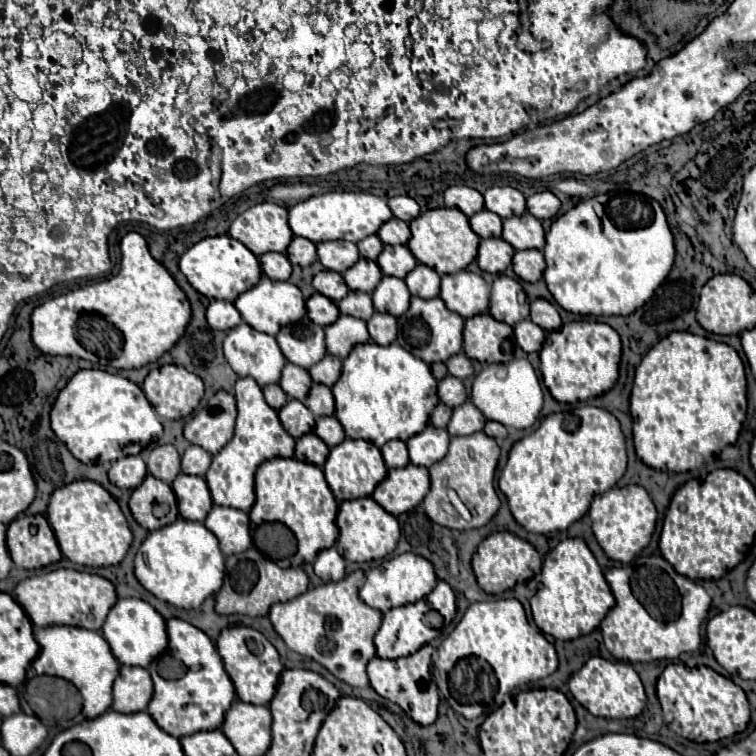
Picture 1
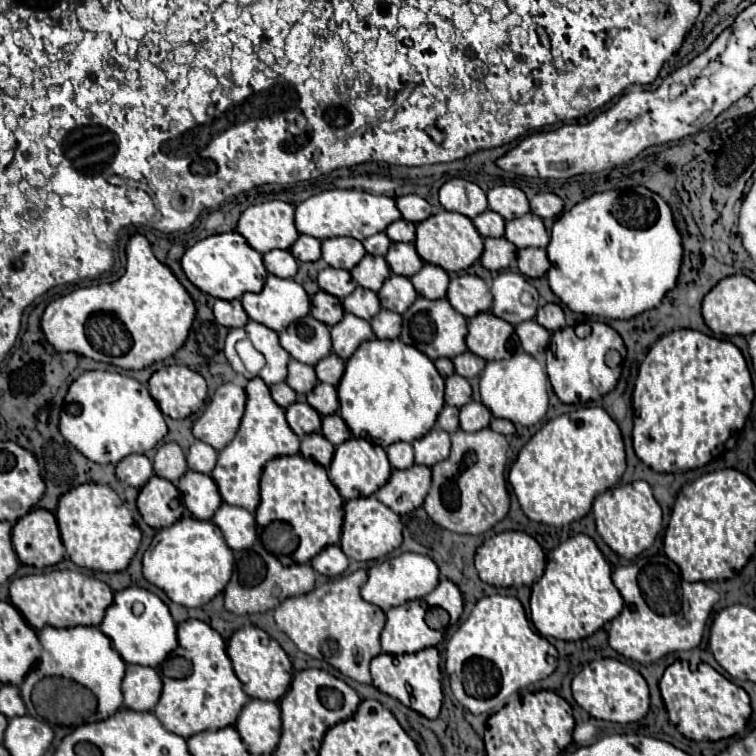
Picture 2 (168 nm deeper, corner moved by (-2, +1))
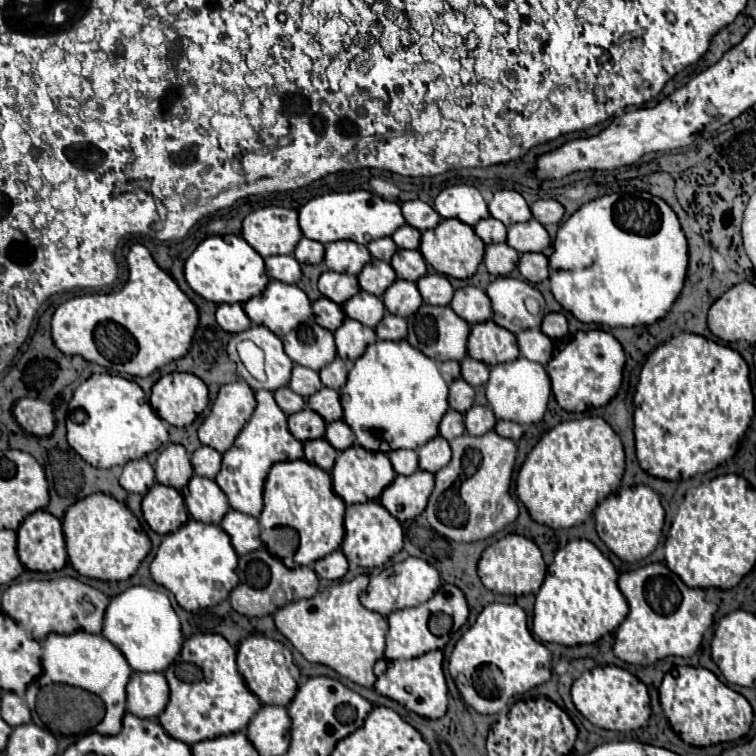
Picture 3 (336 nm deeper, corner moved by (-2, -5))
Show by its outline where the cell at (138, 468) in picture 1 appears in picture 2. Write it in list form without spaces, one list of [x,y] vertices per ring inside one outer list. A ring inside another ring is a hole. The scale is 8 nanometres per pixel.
[[[128,455],[122,459],[116,467],[118,481],[130,485],[130,487],[142,487],[152,477],[152,463],[146,455]]]

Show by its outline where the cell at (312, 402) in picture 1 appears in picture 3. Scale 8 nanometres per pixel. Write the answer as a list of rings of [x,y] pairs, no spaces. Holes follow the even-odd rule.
[[[322,387],[322,389],[316,391],[314,395],[310,395],[310,397],[306,399],[306,407],[312,409],[312,411],[316,411],[326,423],[342,419],[340,395],[338,395],[338,391],[330,389],[330,387]]]

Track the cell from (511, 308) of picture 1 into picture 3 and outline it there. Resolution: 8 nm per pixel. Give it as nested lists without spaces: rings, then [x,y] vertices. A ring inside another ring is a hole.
[[[496,277],[486,295],[492,301],[492,321],[506,327],[514,335],[524,329],[540,327],[544,317],[542,304],[545,299],[528,281],[514,277]]]

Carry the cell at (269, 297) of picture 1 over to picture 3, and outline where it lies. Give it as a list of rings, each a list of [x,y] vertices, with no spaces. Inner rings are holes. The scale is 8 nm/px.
[[[274,279],[262,295],[244,303],[244,311],[252,323],[268,327],[278,337],[284,337],[312,317],[312,305],[306,293],[296,285],[278,283]]]

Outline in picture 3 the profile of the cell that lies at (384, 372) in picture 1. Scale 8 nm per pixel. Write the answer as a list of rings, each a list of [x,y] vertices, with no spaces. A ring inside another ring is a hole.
[[[378,339],[354,361],[348,381],[340,389],[340,403],[344,421],[354,431],[356,441],[368,451],[418,449],[438,435],[438,423],[448,411],[448,385],[438,365],[406,339]]]

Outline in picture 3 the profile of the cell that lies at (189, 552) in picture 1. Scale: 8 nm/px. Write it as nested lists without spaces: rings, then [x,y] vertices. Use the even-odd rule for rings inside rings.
[[[190,519],[178,531],[174,531],[162,539],[162,545],[150,565],[150,571],[152,571],[152,579],[158,585],[162,585],[174,593],[176,603],[182,609],[196,611],[196,609],[204,609],[204,607],[214,607],[220,601],[228,599],[230,591],[238,585],[238,555],[230,543],[230,537],[226,535],[226,531],[222,531],[222,527]]]

